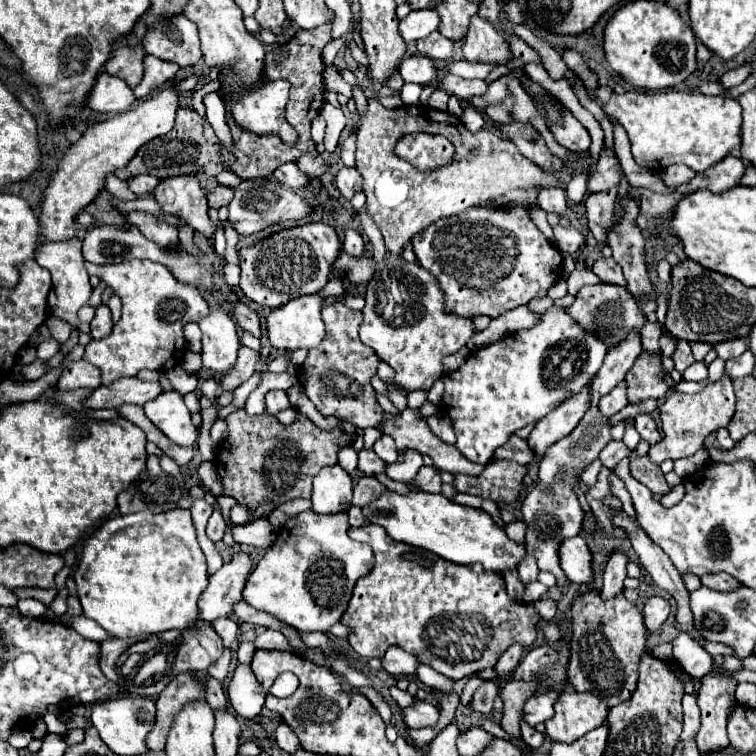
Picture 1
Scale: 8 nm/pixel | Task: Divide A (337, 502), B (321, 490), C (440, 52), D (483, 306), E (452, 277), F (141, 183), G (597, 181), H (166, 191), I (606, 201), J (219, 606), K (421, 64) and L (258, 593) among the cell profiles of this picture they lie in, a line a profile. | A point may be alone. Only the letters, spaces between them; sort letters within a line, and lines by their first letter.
A B
C
D E
F
G
H
I
J
K
L

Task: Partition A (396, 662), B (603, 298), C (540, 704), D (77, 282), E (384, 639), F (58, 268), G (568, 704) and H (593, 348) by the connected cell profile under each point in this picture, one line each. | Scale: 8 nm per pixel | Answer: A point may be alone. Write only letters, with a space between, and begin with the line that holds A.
A
B
C
D F
E
G
H

